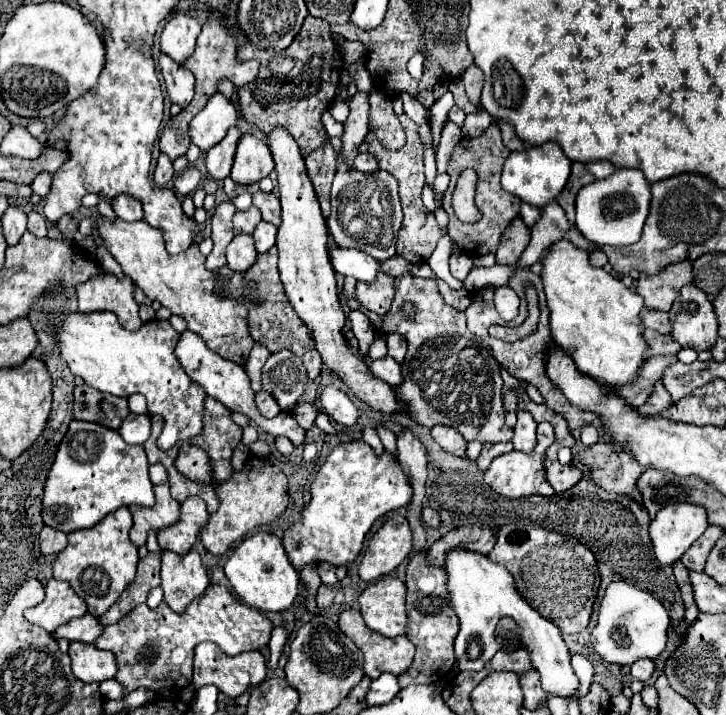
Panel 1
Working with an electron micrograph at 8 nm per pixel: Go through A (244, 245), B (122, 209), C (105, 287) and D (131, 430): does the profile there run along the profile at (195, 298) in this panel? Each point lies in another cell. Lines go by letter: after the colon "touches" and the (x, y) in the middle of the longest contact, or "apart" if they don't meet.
A: touches (234, 269)
B: touches (129, 221)
C: touches (130, 278)
D: apart

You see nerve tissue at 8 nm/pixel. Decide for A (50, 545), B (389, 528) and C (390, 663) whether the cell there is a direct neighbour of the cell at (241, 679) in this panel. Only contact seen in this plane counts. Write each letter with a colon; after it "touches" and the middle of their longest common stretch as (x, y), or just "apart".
A: apart
B: apart
C: apart

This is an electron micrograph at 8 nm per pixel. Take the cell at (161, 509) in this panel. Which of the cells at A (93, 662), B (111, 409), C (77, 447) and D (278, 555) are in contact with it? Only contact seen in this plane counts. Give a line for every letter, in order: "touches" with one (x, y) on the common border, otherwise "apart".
A: apart
B: apart
C: touches (146, 506)
D: apart

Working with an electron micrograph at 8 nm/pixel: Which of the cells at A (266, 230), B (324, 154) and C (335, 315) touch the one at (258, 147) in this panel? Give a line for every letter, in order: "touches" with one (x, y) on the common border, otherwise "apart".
A: apart
B: apart
C: touches (270, 152)

